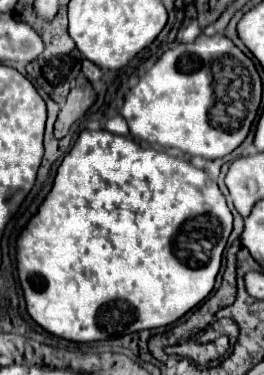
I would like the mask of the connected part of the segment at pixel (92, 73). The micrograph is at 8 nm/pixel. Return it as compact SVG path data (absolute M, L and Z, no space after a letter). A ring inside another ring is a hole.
M82 60L82 74L84 74L90 82L98 82L98 80L102 78L102 70L100 70L96 64L92 64L90 60Z

